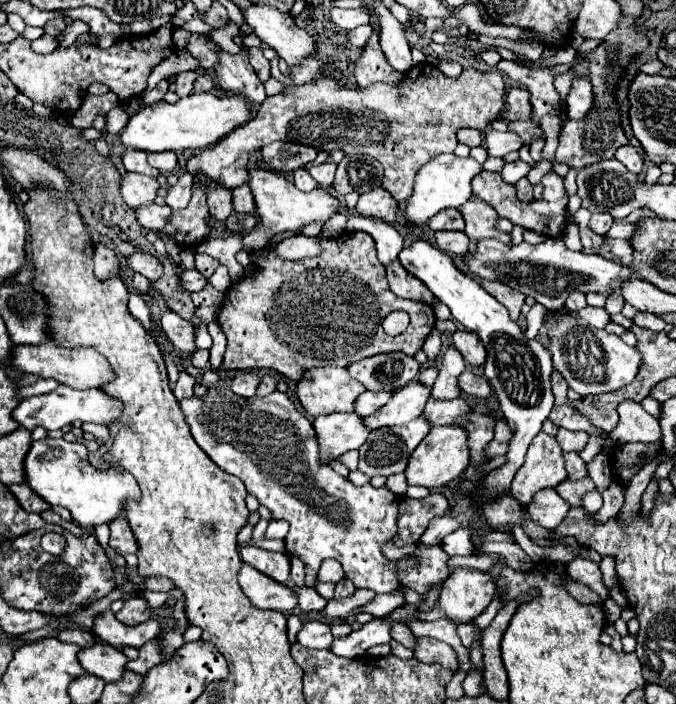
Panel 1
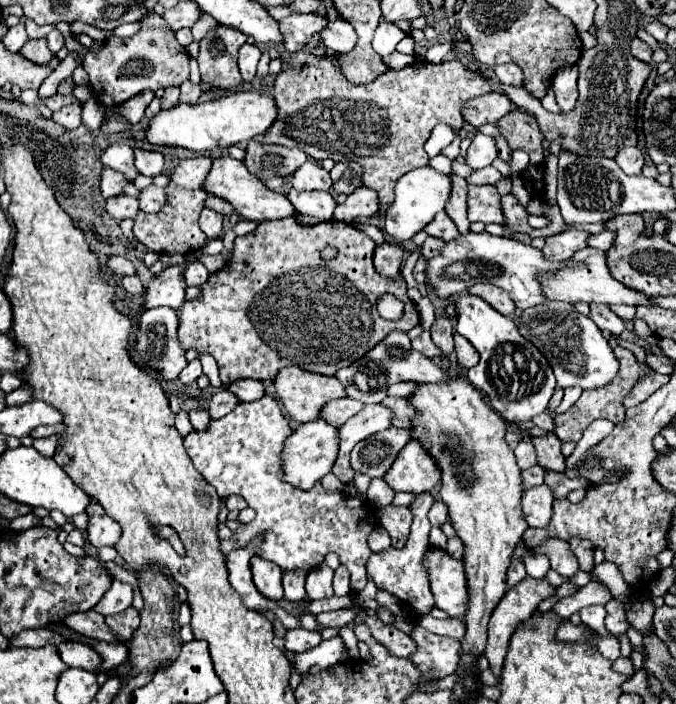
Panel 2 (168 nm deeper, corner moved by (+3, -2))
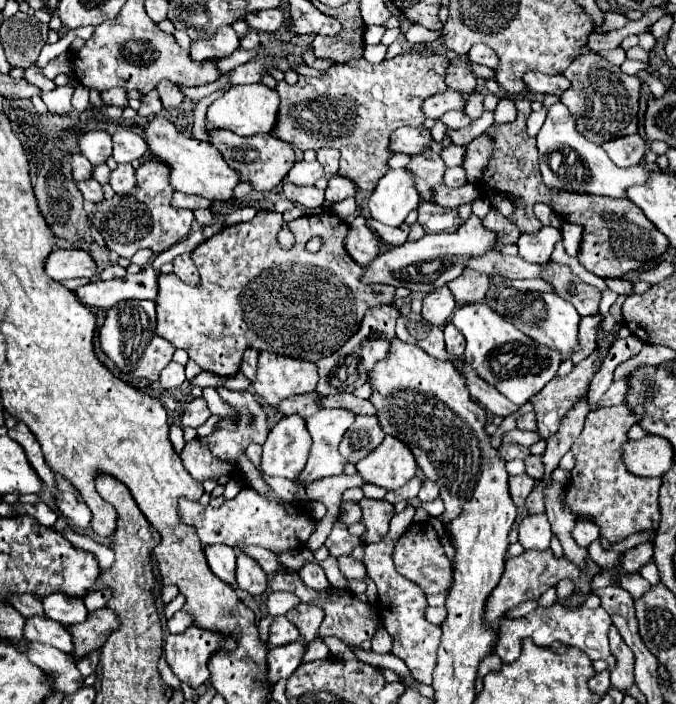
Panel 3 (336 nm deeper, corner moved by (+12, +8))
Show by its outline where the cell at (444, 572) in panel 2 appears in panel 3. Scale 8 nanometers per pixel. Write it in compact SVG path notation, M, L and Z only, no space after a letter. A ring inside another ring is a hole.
M412 523L404 537L396 543L394 549L394 565L400 575L414 581L426 595L430 593L444 593L452 585L452 563L444 553L442 543L436 537L436 531L430 523Z

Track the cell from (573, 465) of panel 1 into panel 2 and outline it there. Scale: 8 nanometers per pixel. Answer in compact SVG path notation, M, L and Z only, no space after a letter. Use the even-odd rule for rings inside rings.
M547 433L543 437L531 439L533 447L537 449L537 463L549 471L565 471L565 457L561 455L561 441Z

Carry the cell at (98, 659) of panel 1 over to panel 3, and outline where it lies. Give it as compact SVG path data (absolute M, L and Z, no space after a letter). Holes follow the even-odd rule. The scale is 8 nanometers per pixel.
M48 617L26 619L24 637L28 641L38 641L38 643L52 645L52 647L56 647L56 649L60 649L64 653L74 653L72 635L66 631L64 625L60 625L58 621L48 619Z

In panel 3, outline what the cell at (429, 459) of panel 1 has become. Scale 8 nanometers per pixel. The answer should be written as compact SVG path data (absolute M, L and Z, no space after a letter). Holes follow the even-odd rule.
M386 435L378 449L374 449L364 461L356 463L356 469L366 483L390 491L406 485L416 475L418 465L412 451L400 439Z

